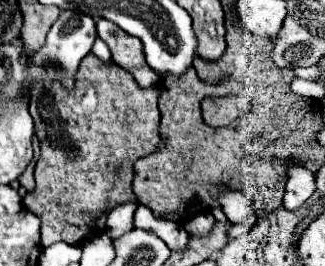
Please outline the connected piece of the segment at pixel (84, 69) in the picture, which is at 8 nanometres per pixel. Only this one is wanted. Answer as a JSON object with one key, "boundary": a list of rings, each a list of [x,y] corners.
{"boundary":[[[90,53],[80,63],[74,91],[66,91],[52,71],[48,77],[42,79],[42,83],[32,89],[30,115],[34,119],[36,135],[42,145],[42,155],[34,171],[36,189],[28,193],[22,201],[28,211],[42,219],[44,247],[62,239],[68,243],[82,243],[94,235],[100,235],[106,229],[106,215],[114,207],[126,201],[138,201],[132,191],[132,165],[136,159],[156,151],[156,147],[160,145],[160,111],[156,105],[158,95],[158,87],[140,89],[140,85],[128,71],[124,71],[116,63],[102,63],[94,53]]]}

